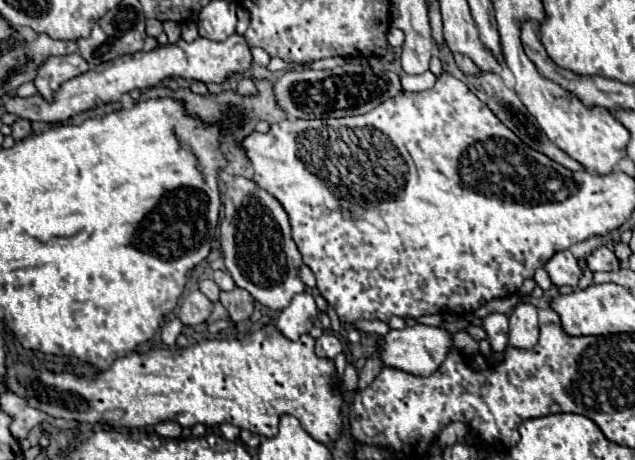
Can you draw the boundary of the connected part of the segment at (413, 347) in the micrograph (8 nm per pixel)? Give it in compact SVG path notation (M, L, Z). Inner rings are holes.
M414 325L414 327L404 327L404 329L390 329L382 337L382 347L380 347L380 361L384 367L394 367L402 369L412 375L432 375L442 359L446 359L448 351L452 349L452 337L446 329L442 327L428 327L428 325Z

